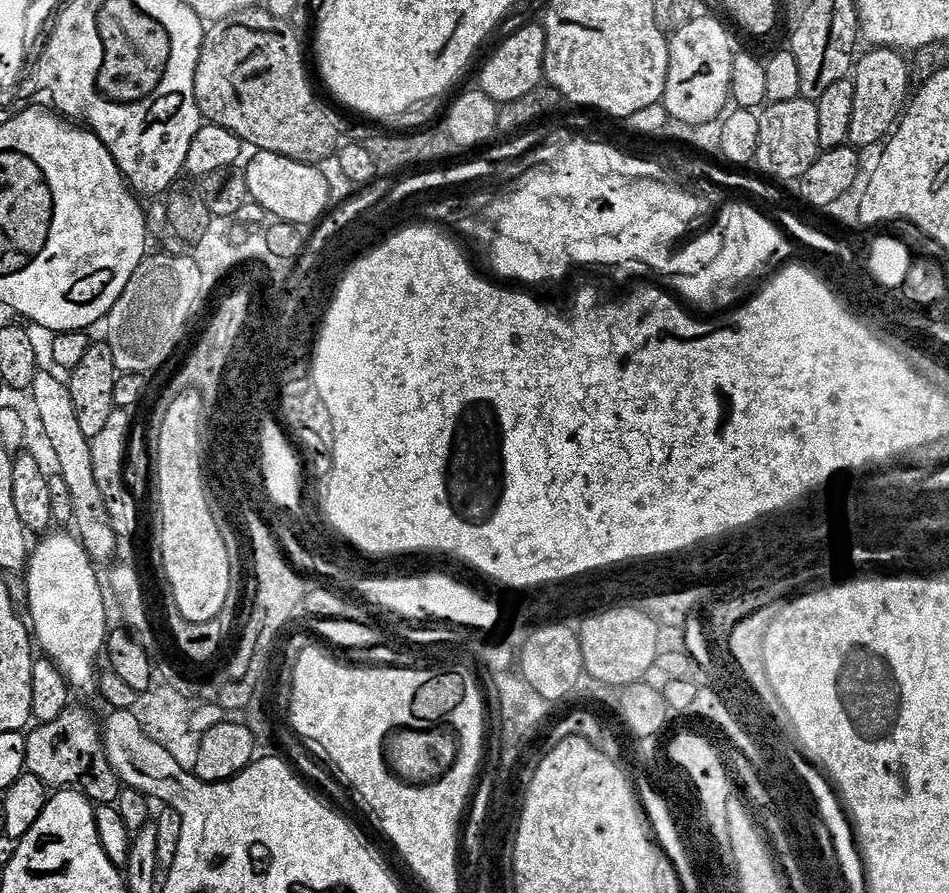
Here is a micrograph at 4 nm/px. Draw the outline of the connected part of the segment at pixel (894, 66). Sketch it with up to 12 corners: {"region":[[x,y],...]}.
{"region":[[873,47],[854,65],[847,143],[885,139],[910,100],[910,64]]}

